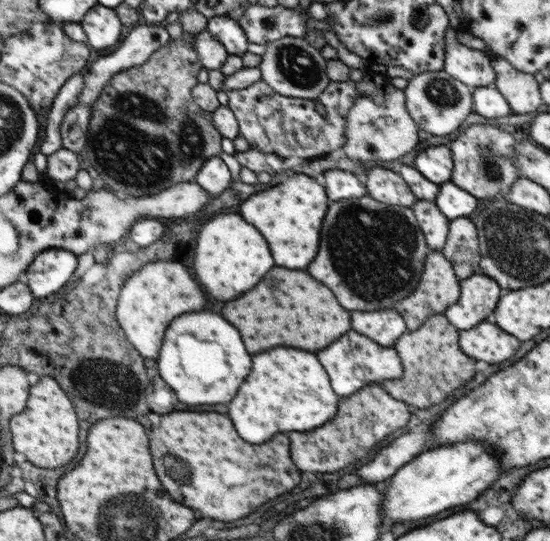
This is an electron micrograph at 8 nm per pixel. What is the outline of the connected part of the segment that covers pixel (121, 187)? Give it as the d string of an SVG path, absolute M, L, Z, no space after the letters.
M183 32L180 37L171 38L165 47L162 47L159 51L152 53L150 59L148 59L148 61L144 64L116 73L116 75L112 77L111 81L106 83L106 87L104 87L102 93L98 96L98 99L96 99L96 101L91 105L90 121L87 133L87 142L84 147L84 155L88 160L88 168L90 168L91 171L94 171L95 175L100 176L100 179L104 182L105 187L110 188L118 195L146 197L146 195L160 193L161 191L173 187L178 183L193 182L197 176L198 170L208 158L222 155L223 151L220 143L223 137L214 127L212 114L208 111L203 111L191 94L192 88L199 84L197 76L199 71L203 69L193 41L194 34L191 34L190 32Z

